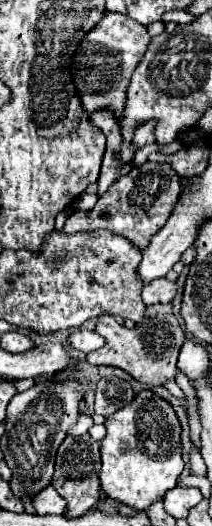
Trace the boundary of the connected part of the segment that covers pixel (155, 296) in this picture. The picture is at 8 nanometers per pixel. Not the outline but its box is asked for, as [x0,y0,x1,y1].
[143,278,177,304]

